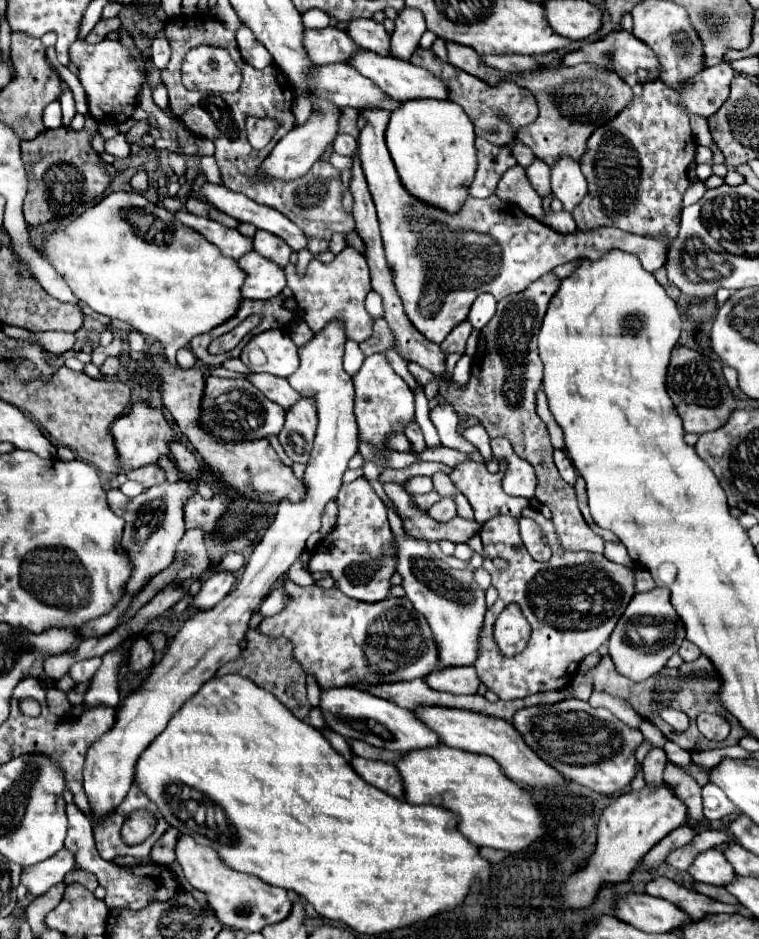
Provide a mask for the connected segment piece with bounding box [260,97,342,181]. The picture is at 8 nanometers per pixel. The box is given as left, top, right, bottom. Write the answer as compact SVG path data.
M314 97L310 119L304 125L294 127L288 135L284 135L276 143L270 157L260 167L262 173L270 175L270 177L276 177L276 179L284 179L284 181L292 181L292 179L298 179L298 177L306 175L310 171L310 167L334 143L334 139L338 135L338 113L342 113L342 109L338 109L332 101L322 101L320 97Z

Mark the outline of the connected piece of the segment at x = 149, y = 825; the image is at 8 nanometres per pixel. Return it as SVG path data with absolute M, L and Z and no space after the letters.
M136 809L122 825L122 841L126 845L144 843L156 829L156 815L150 809Z

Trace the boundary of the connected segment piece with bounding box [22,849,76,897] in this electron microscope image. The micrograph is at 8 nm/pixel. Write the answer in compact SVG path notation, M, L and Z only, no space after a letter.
M62 849L54 857L38 863L34 867L26 867L22 873L22 885L26 885L26 889L34 897L40 897L52 885L60 883L64 879L64 875L70 873L74 867L76 867L74 855L68 849Z

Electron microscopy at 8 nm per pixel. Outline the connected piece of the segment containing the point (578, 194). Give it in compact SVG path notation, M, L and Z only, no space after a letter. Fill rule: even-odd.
M560 157L552 165L550 181L552 181L552 193L564 203L564 209L570 213L588 193L580 165L572 157Z

